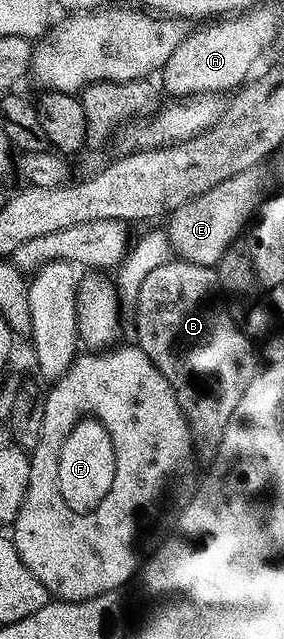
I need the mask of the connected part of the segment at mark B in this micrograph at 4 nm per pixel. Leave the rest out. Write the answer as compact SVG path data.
M172 258L145 274L133 315L134 343L165 374L187 420L196 453L202 459L204 456L204 461L214 460L225 426L229 426L241 394L249 390L257 371L257 348L251 345L252 337L237 323L221 295L220 273L215 268Z

